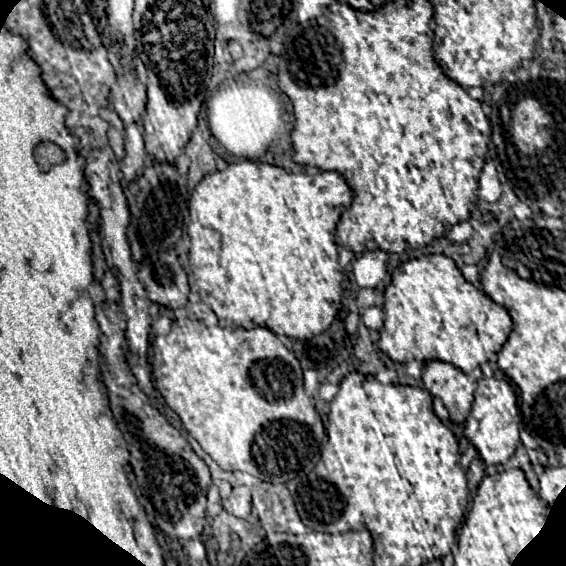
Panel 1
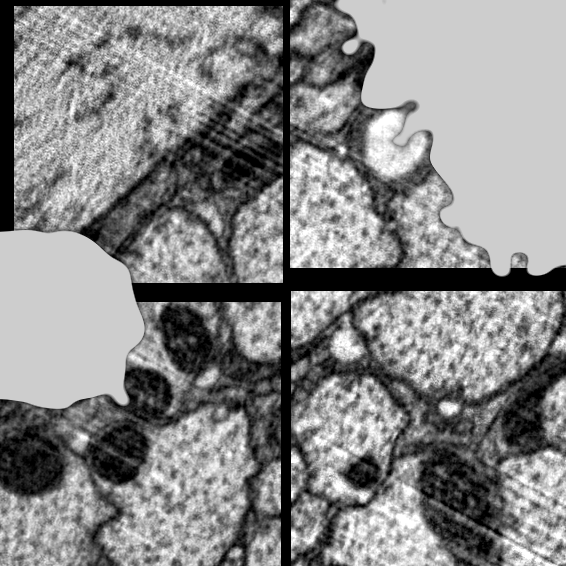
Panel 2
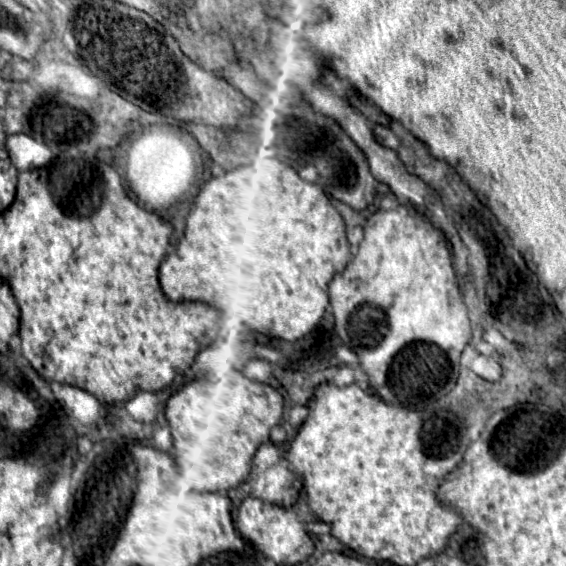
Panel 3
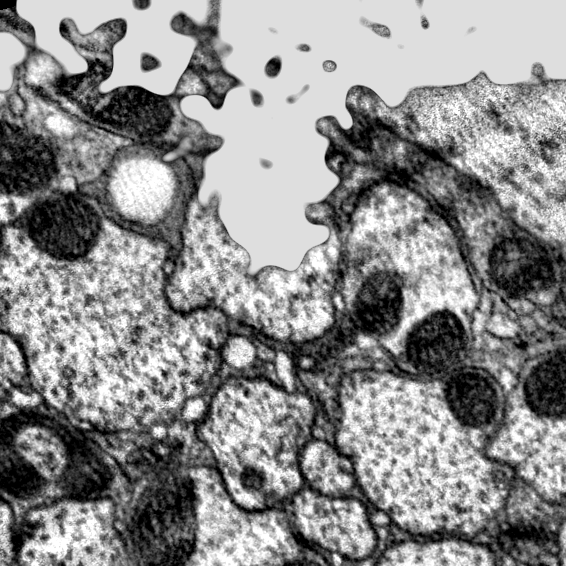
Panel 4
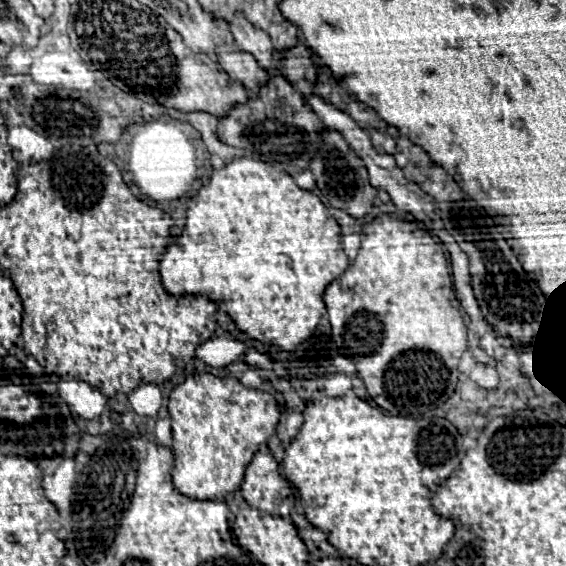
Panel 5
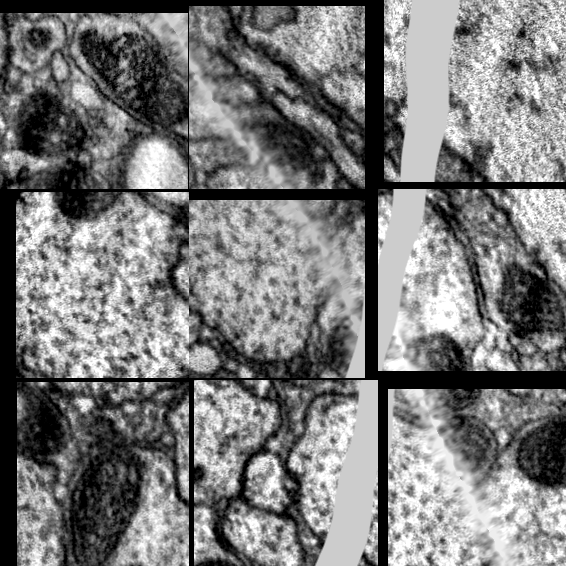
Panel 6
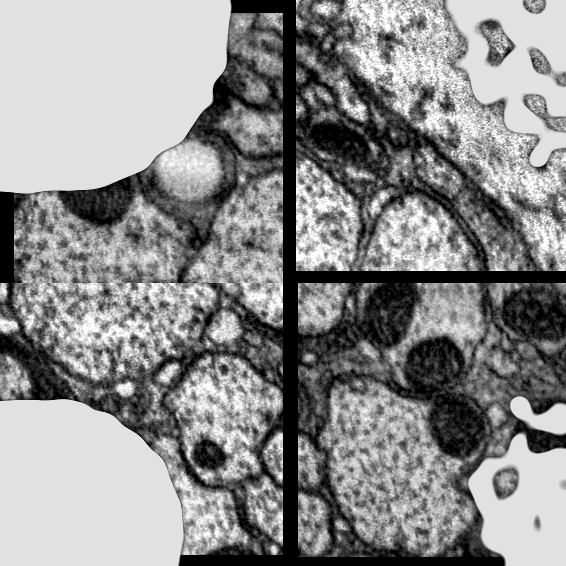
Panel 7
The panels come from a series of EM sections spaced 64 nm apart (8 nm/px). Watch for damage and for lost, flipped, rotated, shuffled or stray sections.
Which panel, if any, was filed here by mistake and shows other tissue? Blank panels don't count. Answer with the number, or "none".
none

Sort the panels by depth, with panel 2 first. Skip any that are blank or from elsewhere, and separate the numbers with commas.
2, 7, 4, 6, 1, 3, 5

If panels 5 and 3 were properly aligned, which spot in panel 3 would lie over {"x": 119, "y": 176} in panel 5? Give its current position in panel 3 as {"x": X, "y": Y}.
{"x": 117, "y": 183}

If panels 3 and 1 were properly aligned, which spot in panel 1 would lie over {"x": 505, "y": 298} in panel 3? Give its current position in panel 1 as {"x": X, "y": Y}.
{"x": 174, "y": 476}

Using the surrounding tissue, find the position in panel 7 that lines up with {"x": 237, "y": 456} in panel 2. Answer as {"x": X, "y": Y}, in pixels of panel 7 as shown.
{"x": 339, "y": 428}

